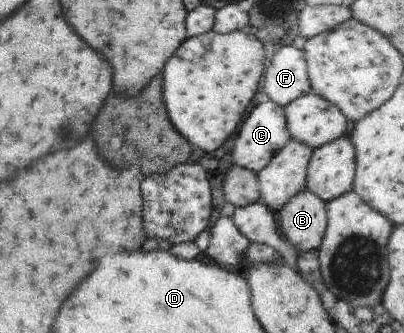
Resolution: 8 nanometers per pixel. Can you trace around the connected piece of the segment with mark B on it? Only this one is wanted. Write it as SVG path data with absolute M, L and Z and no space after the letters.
M303 190L279 211L281 230L297 252L318 250L328 221L326 206L324 200Z

